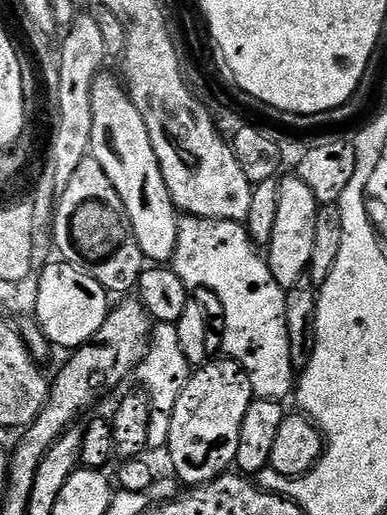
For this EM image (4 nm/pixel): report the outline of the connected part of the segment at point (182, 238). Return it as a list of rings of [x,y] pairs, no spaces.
[[[184,215],[177,230],[177,246],[173,257],[175,272],[189,290],[204,288],[219,299],[223,307],[223,352],[249,374],[251,391],[260,400],[286,401],[294,393],[297,371],[290,361],[289,330],[286,329],[286,296],[284,288],[273,278],[264,253],[251,239],[246,227],[238,220],[202,220]]]

